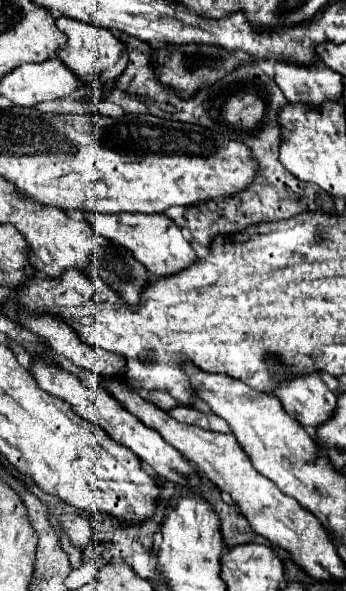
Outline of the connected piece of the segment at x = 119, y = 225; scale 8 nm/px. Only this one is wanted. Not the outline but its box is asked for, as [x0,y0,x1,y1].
[82,211,196,277]

